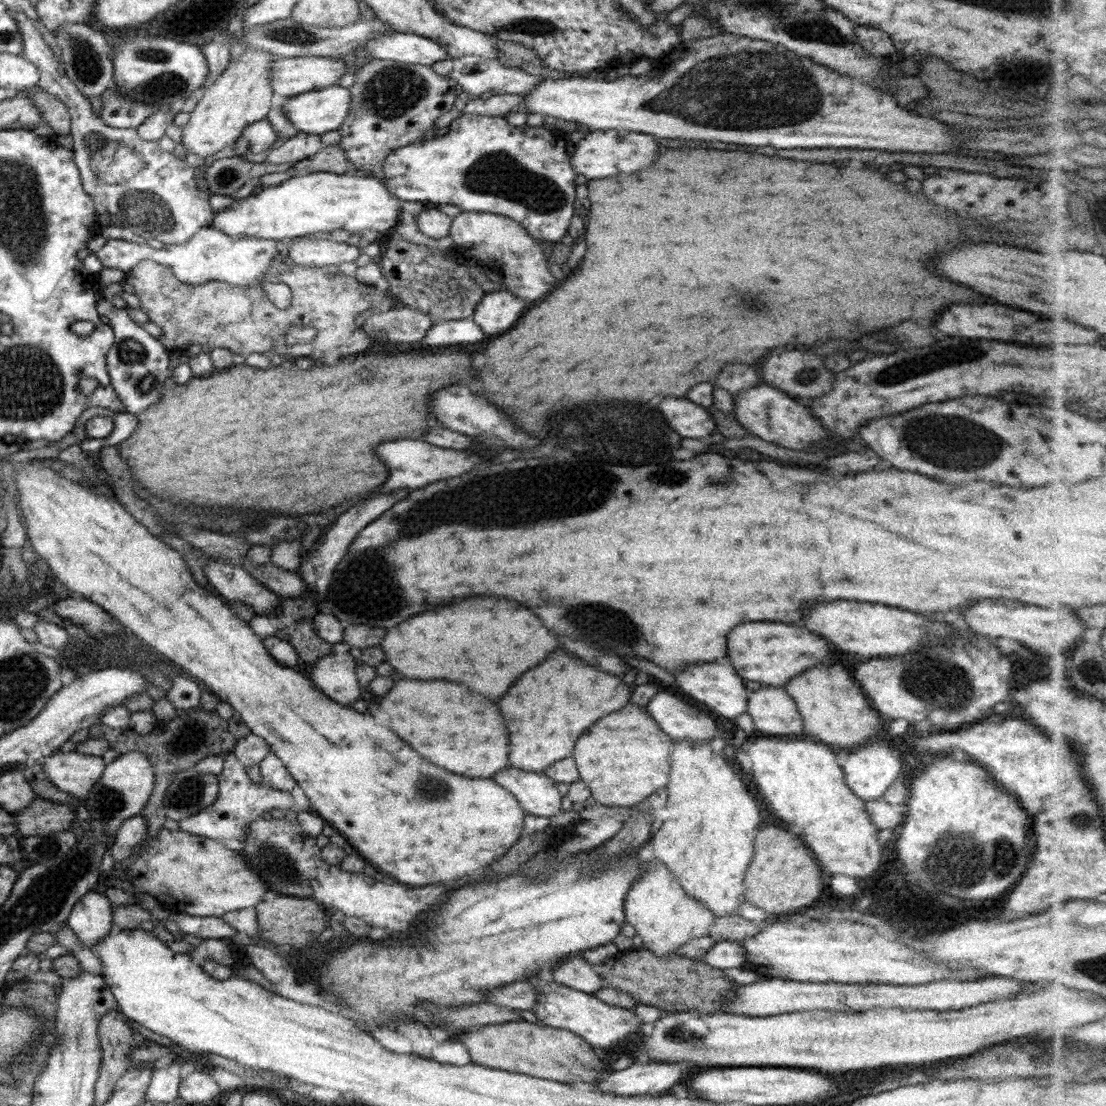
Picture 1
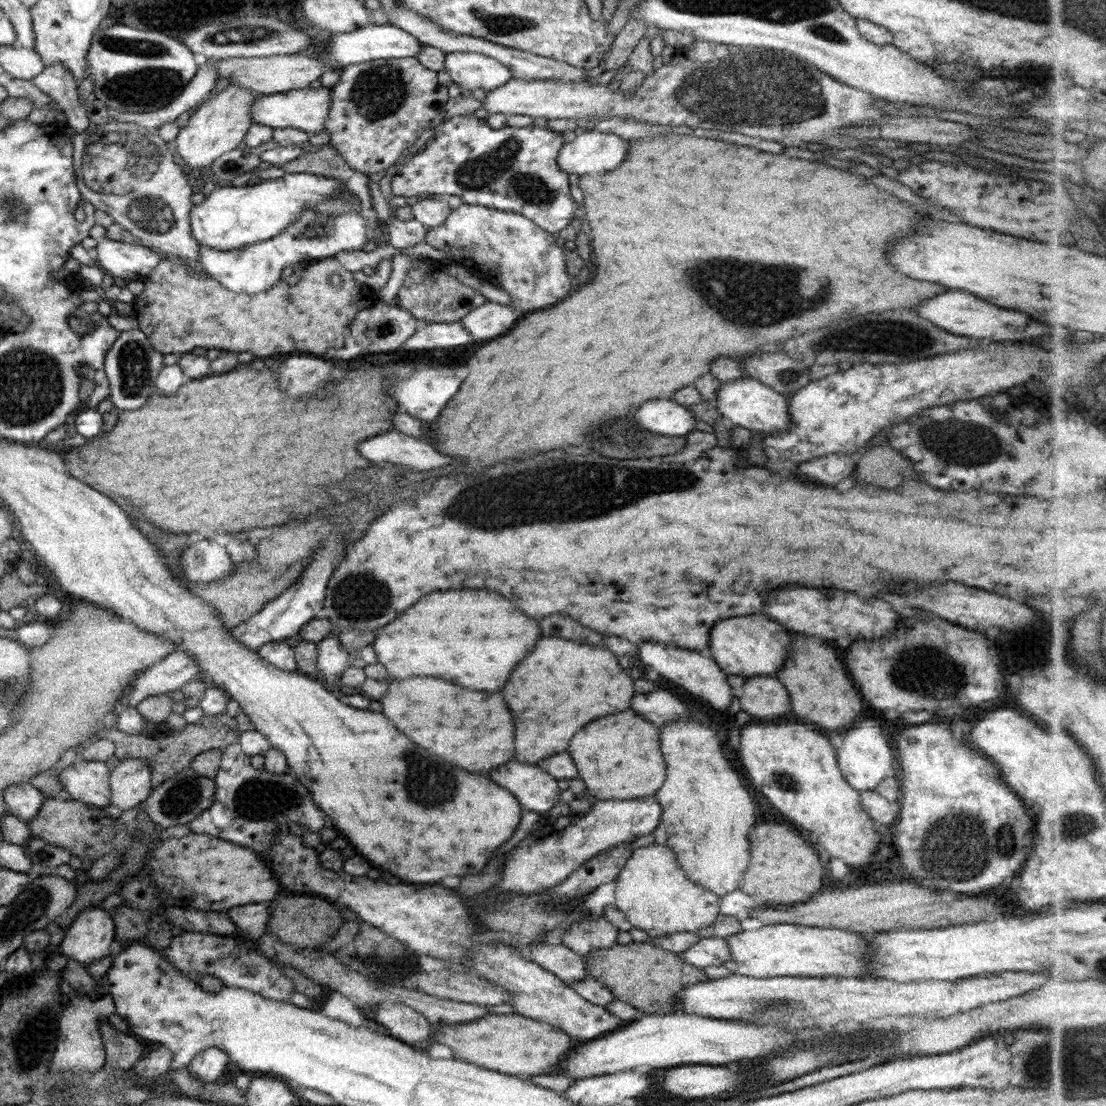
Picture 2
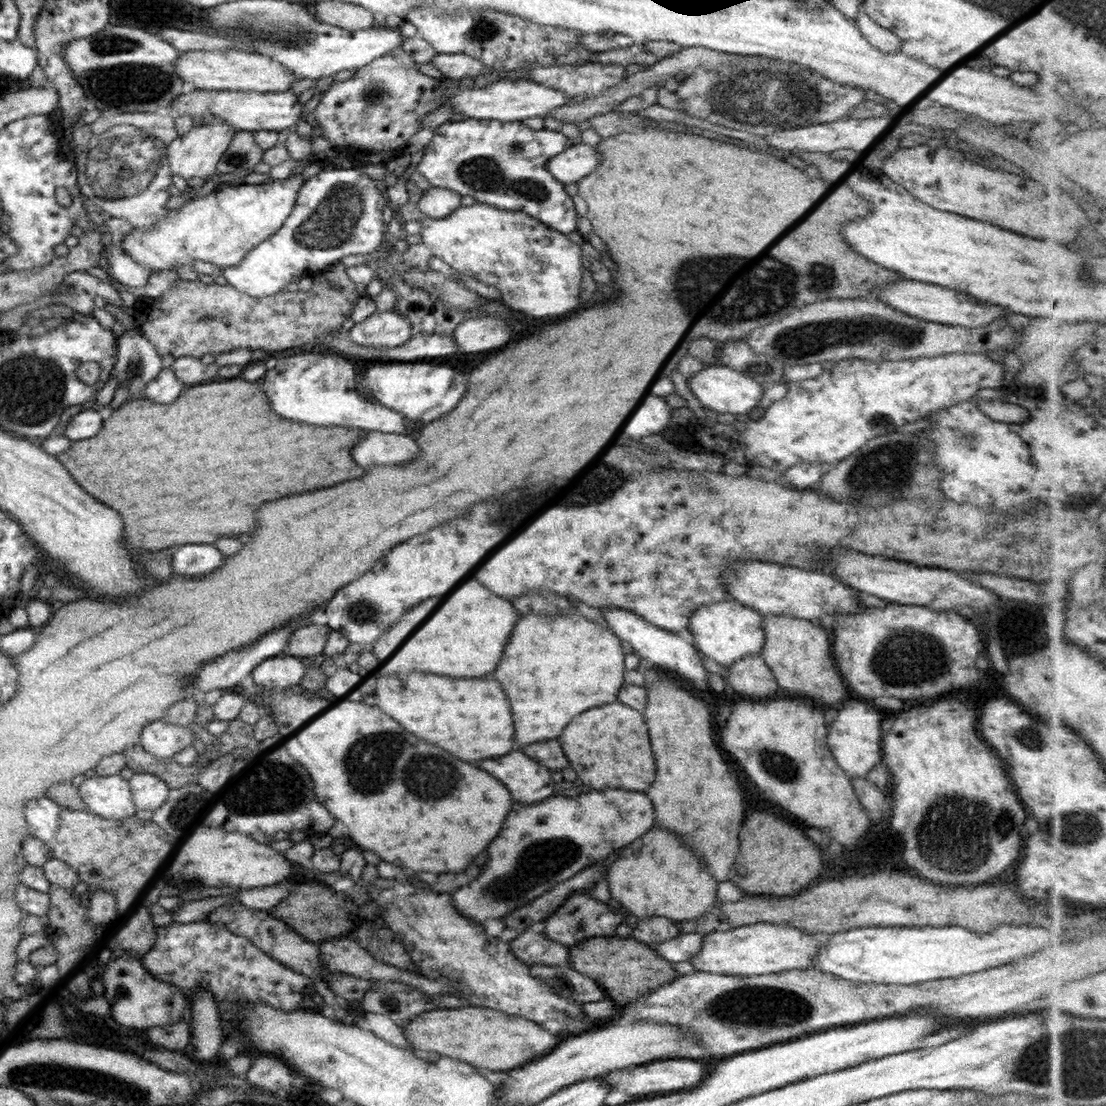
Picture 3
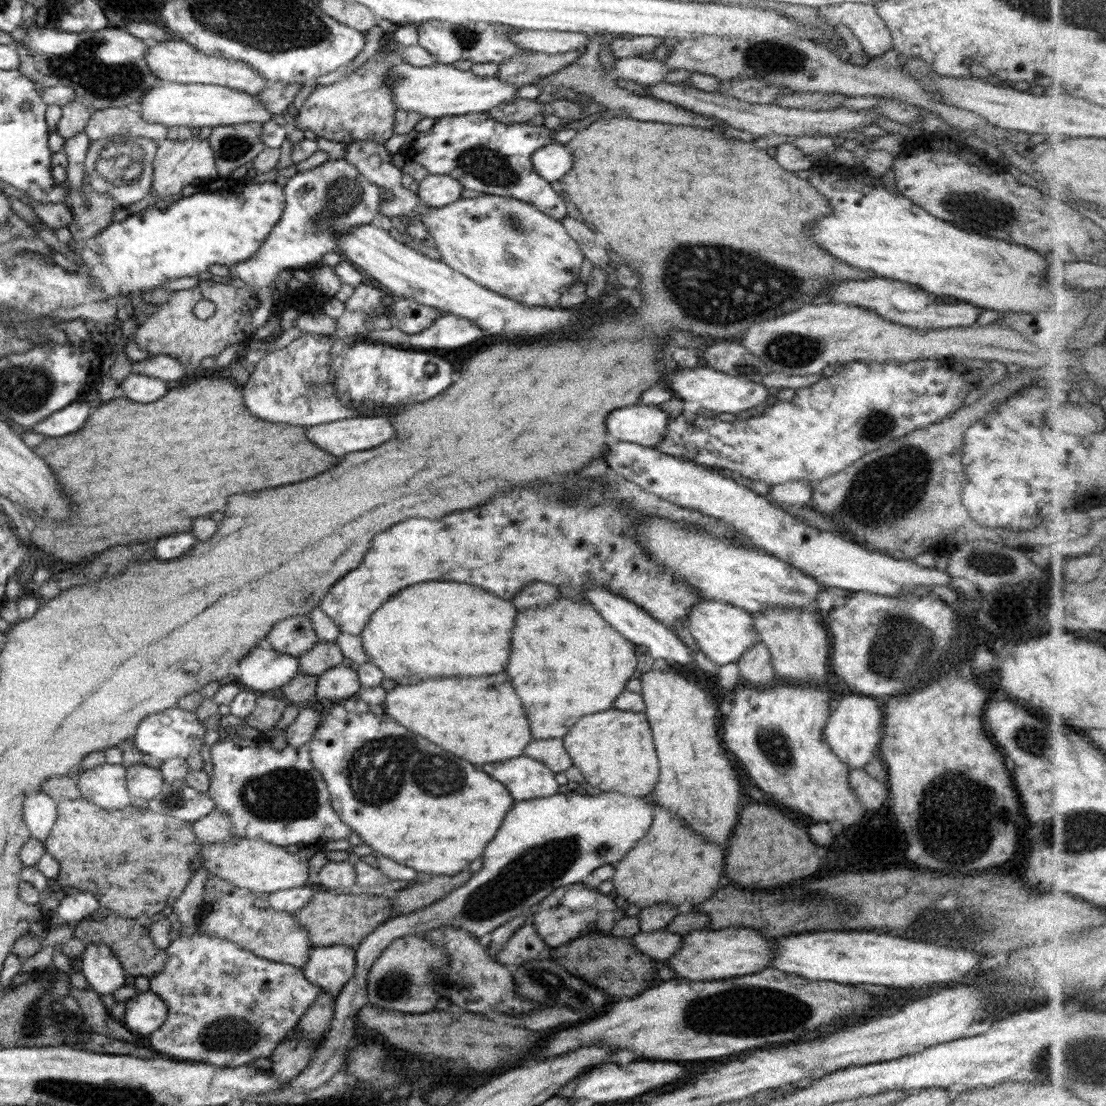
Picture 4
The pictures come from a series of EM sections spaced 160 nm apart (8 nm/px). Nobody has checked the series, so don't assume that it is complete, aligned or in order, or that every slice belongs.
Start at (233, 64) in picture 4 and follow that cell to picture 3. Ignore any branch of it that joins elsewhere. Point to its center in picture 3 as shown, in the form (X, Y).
(241, 71)

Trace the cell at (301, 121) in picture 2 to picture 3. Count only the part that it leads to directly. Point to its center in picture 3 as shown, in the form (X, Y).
(248, 111)

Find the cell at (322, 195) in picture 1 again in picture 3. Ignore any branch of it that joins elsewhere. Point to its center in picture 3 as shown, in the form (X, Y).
(222, 228)

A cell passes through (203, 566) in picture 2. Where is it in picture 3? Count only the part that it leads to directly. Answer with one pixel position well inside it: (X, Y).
(189, 561)

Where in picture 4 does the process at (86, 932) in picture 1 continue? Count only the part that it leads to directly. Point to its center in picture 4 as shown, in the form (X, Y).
(98, 964)

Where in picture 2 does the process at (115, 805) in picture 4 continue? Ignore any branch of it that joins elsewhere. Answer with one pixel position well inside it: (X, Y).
(87, 782)

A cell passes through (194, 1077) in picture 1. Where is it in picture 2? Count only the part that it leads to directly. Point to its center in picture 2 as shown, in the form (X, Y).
(209, 1066)

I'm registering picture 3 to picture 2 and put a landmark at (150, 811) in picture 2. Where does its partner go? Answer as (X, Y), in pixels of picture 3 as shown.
(163, 823)

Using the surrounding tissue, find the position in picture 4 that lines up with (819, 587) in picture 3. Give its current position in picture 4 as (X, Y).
(824, 592)

